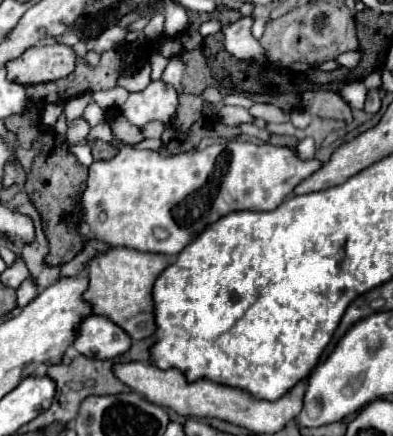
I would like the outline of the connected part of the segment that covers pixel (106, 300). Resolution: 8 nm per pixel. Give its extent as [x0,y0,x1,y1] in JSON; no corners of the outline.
[84,247,168,339]

